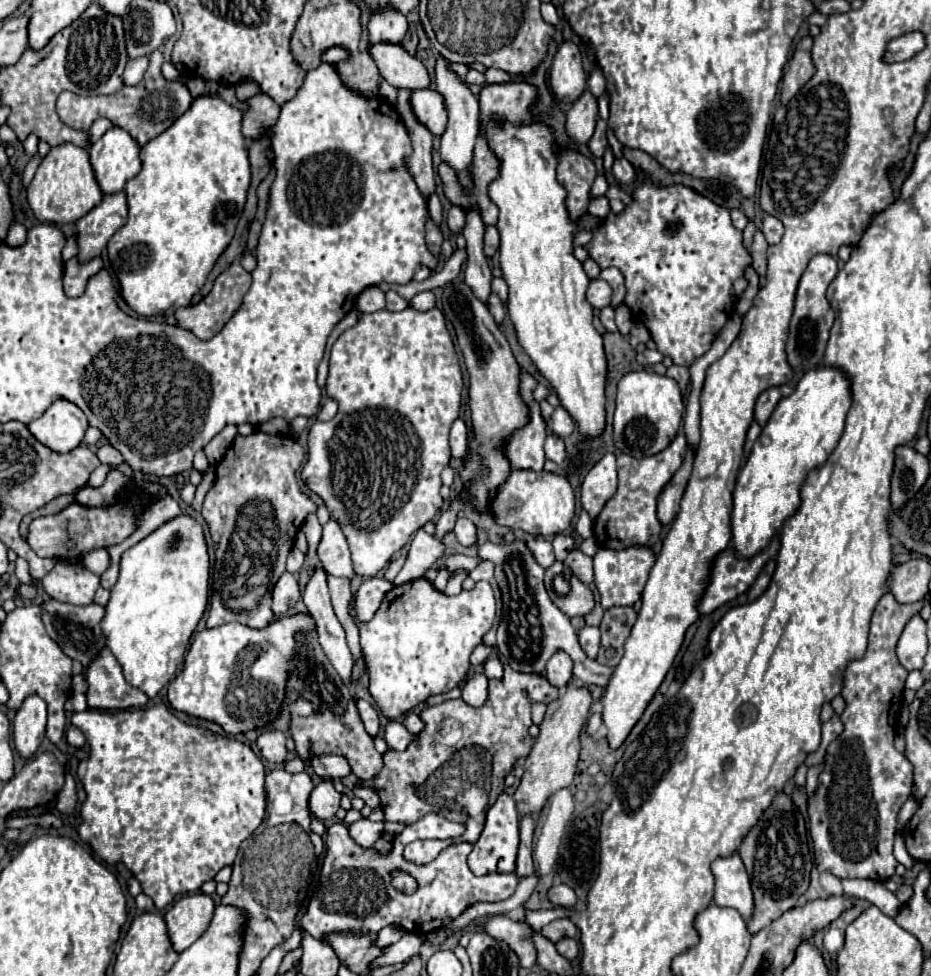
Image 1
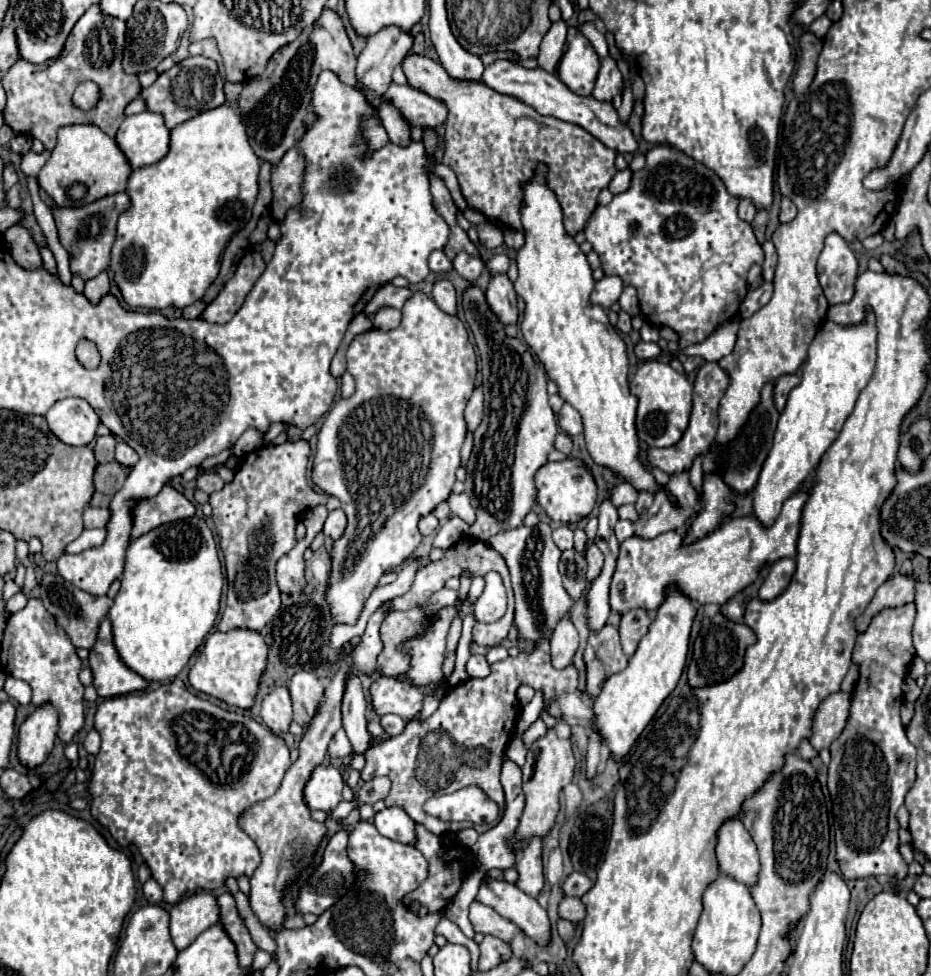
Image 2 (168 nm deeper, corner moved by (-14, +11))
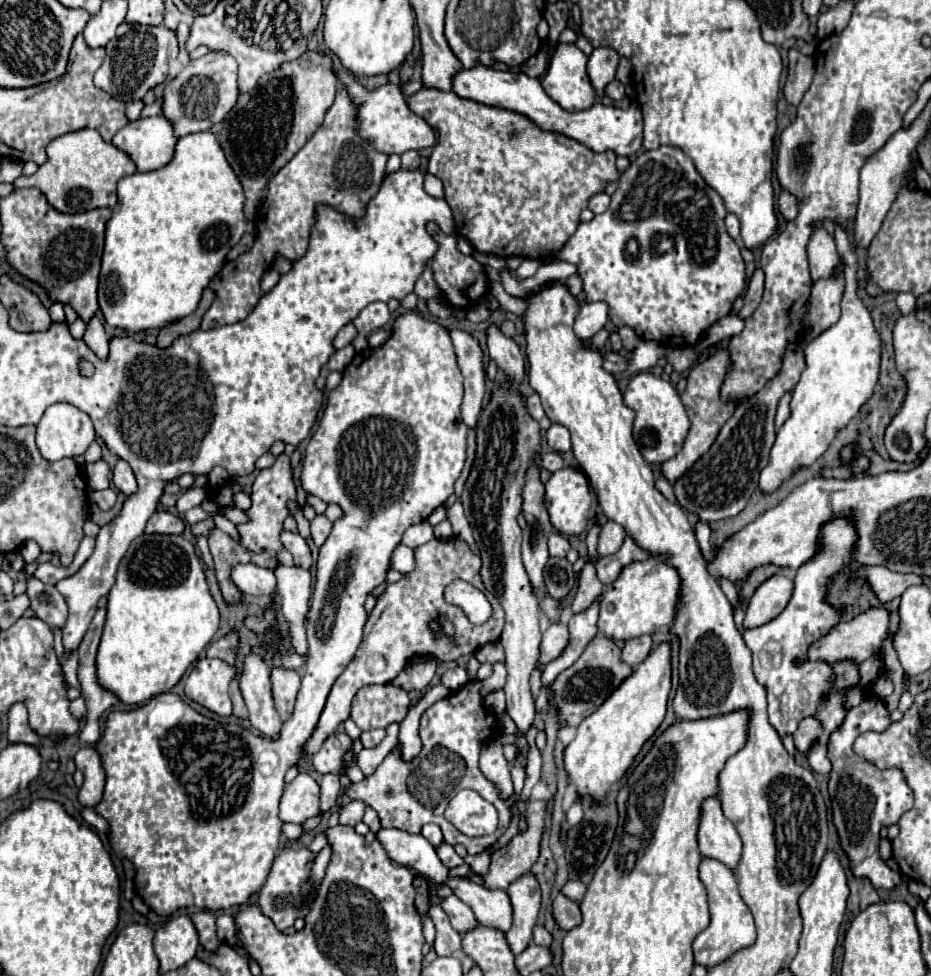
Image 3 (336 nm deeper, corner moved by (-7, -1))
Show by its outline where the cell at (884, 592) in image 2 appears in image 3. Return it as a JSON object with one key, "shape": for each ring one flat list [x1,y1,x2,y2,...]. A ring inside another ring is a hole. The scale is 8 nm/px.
{"shape":[[869,608,867,612,859,614,857,618,853,618,851,622,839,622,833,626,833,630,829,630,825,636,821,636,817,642,813,642,813,646,807,650,807,656,801,660,809,660,809,662,827,662,827,664,835,664,839,660,855,660,855,662,865,662,869,656,873,656,875,652,881,650,881,640,887,632,889,626,889,612,885,608]]}

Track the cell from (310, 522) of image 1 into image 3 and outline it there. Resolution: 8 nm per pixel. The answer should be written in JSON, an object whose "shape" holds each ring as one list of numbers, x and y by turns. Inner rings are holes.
{"shape":[[277,568,279,588,277,594,281,596,281,612,289,622,289,634,293,642,293,650,303,656,307,652,307,610,309,610,309,596,311,596,311,574,307,570,281,570]]}

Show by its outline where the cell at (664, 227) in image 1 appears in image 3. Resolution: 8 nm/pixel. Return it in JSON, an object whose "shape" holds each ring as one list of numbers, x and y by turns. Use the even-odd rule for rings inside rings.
{"shape":[[661,146,657,150,645,150,641,156,637,156,631,162,631,166,625,172,621,172,619,186,611,194,609,208,603,214,595,216,591,222,579,224,575,234,565,242,565,246,557,252,557,256,553,260,557,260,557,262,571,262,571,264,577,266,577,274,583,280,585,302,597,302,597,300,607,302,609,318,611,318,611,322,617,328,631,326,637,332,637,336,643,338,643,340,667,342,671,346,695,346,711,324,715,324,719,318,729,314,733,300,741,294,741,290,745,286,745,262,741,258,739,246,733,242,733,238,725,230,725,222,723,222,725,214,727,214,727,210,725,210,723,200,719,198,719,194,705,184,705,180,701,178,701,174,693,166,693,160,687,158,679,148,675,148,675,146]]}

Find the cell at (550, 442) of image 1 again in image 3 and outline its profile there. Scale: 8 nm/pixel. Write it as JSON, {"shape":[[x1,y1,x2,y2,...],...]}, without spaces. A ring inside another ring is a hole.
{"shape":[[547,452,543,454,543,468,547,468,549,472,557,472,561,470,565,464,563,464,563,458,557,454,557,452]]}

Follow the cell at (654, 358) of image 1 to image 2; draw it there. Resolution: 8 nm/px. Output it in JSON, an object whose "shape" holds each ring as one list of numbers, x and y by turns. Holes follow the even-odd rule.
{"shape":[[638,342,634,352,642,360,652,360,652,358,658,358,662,354,662,348,656,342]]}

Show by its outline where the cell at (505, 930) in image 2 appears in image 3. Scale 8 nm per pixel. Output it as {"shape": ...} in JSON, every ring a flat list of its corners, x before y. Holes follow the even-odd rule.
{"shape":[[453,894,447,896,447,898,443,898,439,906,447,912,447,916,451,918,451,926,459,934,465,934,467,930,473,930,479,924,477,918,475,918,475,914,473,914,473,910,469,910,469,906,465,906,465,902,461,902]]}

